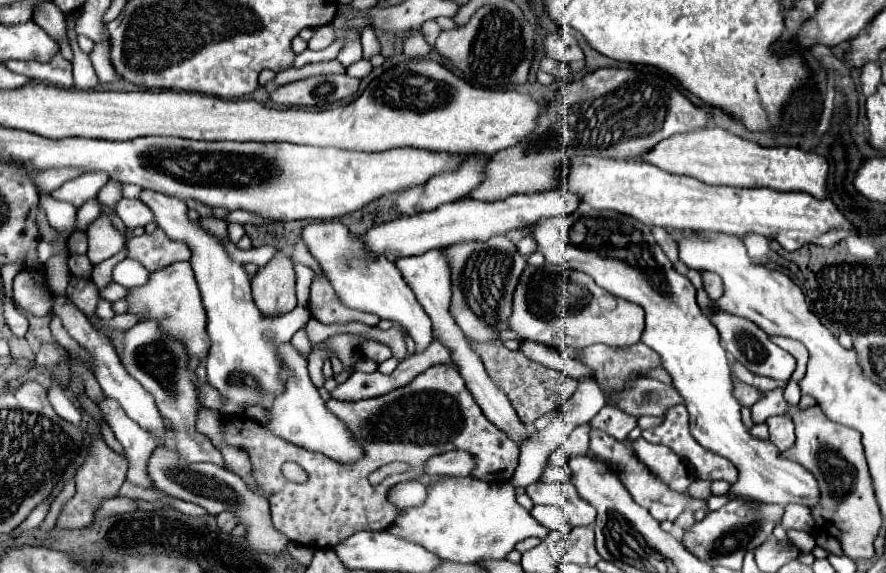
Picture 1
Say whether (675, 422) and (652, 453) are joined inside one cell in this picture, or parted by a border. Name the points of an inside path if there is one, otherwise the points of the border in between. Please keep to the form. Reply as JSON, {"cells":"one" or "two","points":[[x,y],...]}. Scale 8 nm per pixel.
{"cells":"two","points":[[642,437],[651,444],[667,446],[670,450],[673,450],[685,462],[694,478]]}

